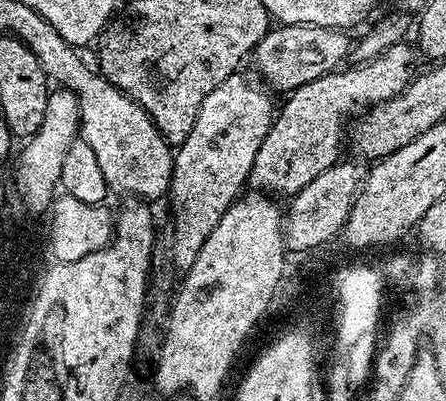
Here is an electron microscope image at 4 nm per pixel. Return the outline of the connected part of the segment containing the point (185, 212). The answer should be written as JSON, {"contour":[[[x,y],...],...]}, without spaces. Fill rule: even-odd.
{"contour":[[[242,69],[233,71],[228,78],[220,81],[220,85],[216,85],[216,89],[212,89],[212,93],[208,93],[208,97],[204,97],[204,105],[200,105],[200,113],[196,113],[192,133],[188,133],[185,141],[177,144],[174,151],[174,172],[170,178],[168,200],[170,215],[174,218],[174,228],[170,231],[170,259],[178,273],[192,269],[196,253],[200,253],[204,241],[208,241],[208,233],[216,229],[220,217],[224,217],[235,199],[243,194],[256,153],[274,123],[276,103],[274,105],[270,100],[267,84],[257,74],[245,75],[244,72]]]}

